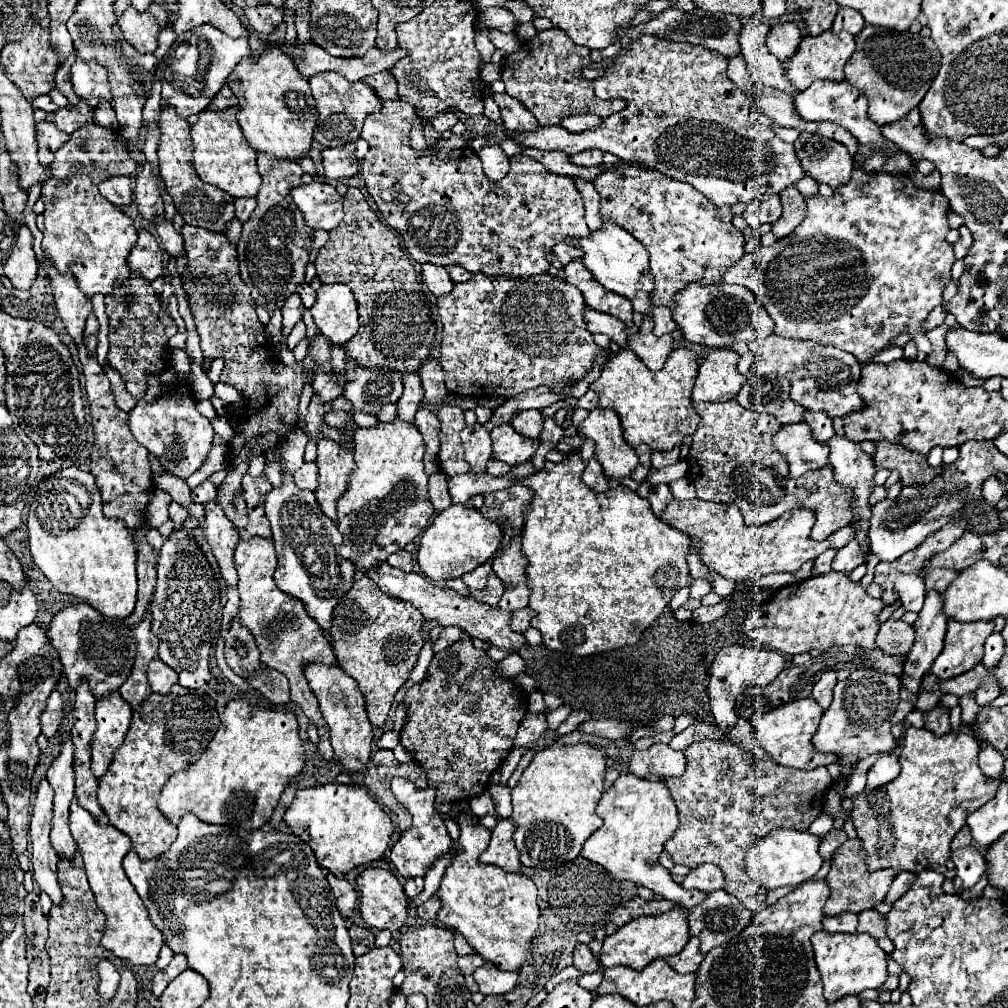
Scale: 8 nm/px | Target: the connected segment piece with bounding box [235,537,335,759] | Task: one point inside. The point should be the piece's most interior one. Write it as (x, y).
(287, 637)

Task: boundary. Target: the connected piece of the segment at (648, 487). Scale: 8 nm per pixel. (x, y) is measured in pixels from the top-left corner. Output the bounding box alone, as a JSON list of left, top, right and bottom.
[637,481,673,515]

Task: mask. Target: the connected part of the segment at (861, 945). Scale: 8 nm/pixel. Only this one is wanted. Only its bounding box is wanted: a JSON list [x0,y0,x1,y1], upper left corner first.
[811,931,887,1003]

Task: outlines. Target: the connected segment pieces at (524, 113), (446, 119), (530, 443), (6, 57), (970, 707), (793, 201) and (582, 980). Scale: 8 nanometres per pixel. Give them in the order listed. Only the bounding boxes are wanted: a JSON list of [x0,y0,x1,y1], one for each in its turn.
[[493,93,539,131],[431,111,459,133],[491,423,539,465],[1,19,61,99],[959,695,979,723],[773,187,807,239],[579,969,603,991]]

